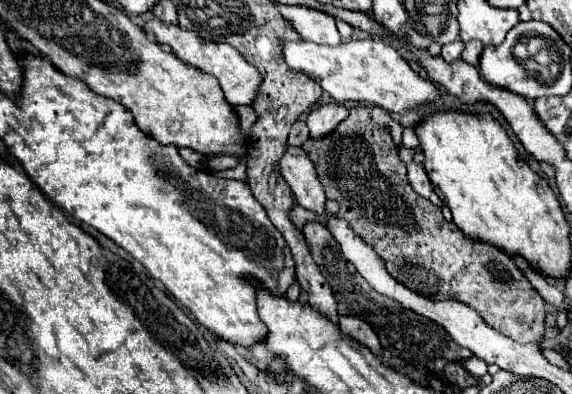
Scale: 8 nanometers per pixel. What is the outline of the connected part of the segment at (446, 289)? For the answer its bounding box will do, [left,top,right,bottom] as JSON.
[303,107,545,343]

